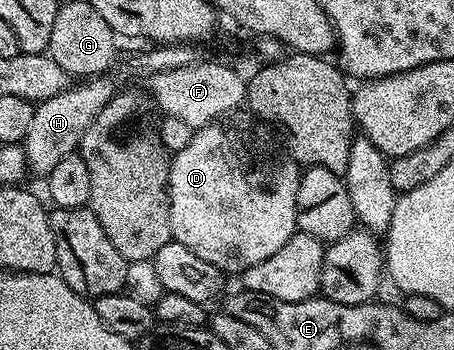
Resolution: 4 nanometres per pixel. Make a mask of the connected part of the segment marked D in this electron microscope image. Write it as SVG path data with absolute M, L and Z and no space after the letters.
M218 124L195 129L187 147L180 148L180 152L170 159L170 233L173 241L184 244L184 248L192 248L196 256L208 260L208 264L216 264L216 268L227 275L241 275L243 270L252 268L252 264L268 260L268 256L280 252L280 248L288 244L298 225L296 188L300 170L297 165L289 165L278 167L278 180L274 183L278 198L258 194L258 190L254 190L254 186L250 186L250 182L238 174L238 166L234 166L234 158L230 158L230 146L226 146L226 138L218 134Z

